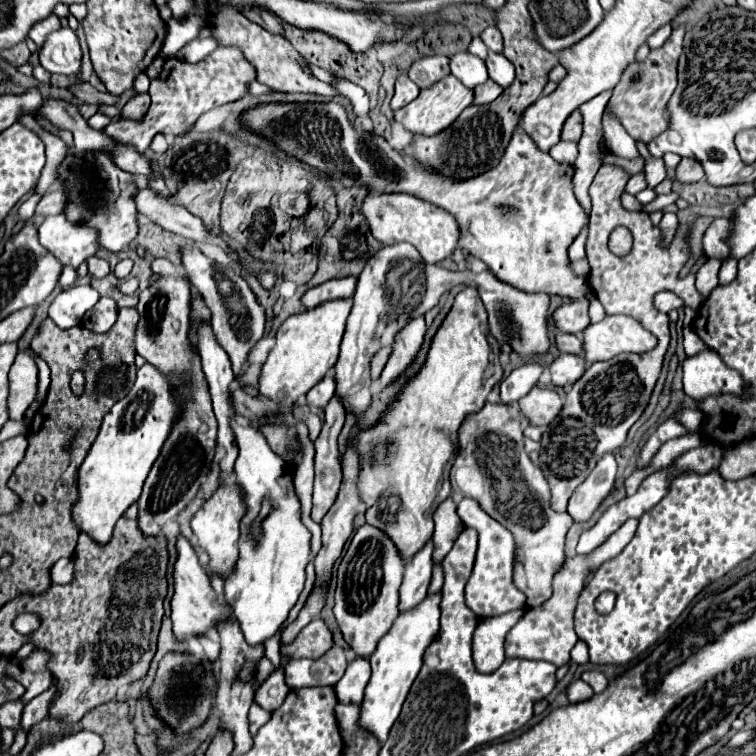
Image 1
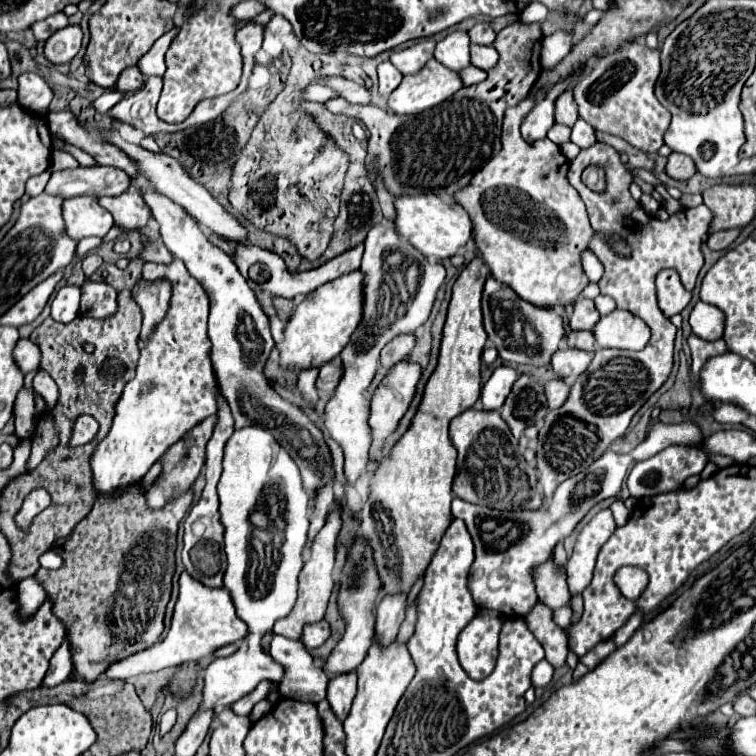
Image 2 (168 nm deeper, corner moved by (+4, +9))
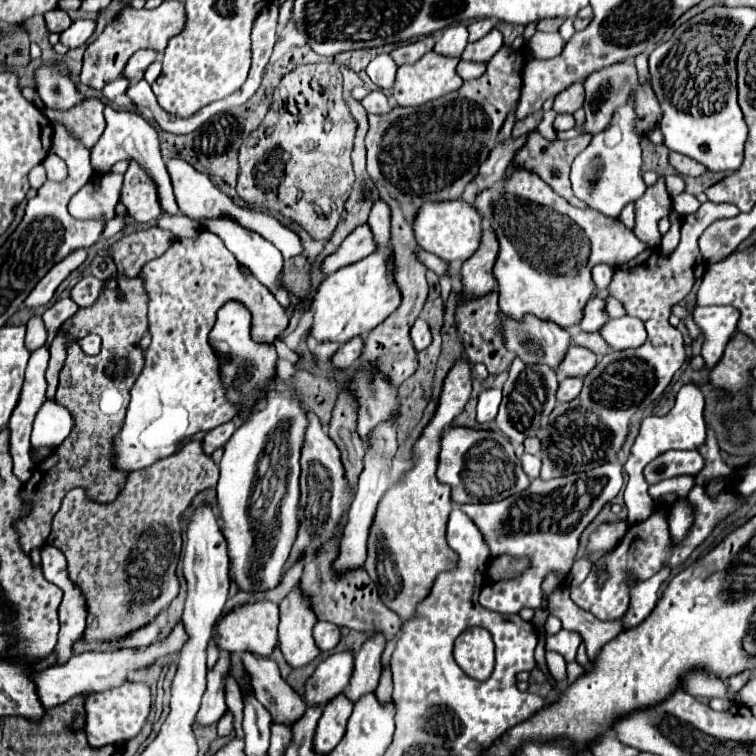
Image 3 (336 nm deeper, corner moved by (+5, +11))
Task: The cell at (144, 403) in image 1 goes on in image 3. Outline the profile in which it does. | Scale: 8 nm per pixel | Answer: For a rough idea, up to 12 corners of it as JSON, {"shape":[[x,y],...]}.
{"shape":[[207,229],[141,273],[151,345],[113,467],[145,469],[235,417],[207,341],[223,301],[255,341],[289,325]]}

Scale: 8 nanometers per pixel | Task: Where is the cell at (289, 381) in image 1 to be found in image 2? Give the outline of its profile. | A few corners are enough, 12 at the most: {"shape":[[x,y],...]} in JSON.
{"shape":[[364,273],[308,293],[276,345],[282,367],[338,357],[364,309]]}

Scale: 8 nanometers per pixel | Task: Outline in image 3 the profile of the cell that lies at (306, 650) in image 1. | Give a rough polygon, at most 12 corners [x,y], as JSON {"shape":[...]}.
{"shape":[[317,621],[313,639],[321,651],[339,643],[339,627]]}

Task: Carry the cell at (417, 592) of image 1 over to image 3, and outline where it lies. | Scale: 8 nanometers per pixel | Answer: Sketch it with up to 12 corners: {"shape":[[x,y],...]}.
{"shape":[[375,631],[355,657],[345,695],[357,701],[377,689],[387,637]]}

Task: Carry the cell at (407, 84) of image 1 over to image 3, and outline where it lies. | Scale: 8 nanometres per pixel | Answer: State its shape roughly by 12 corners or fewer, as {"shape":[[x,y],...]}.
{"shape":[[387,53],[377,55],[367,75],[379,89],[389,91],[395,83],[397,65]]}

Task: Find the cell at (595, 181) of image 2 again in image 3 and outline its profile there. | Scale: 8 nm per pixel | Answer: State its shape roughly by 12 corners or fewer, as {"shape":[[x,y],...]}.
{"shape":[[631,101],[571,165],[573,193],[609,217],[637,201]]}

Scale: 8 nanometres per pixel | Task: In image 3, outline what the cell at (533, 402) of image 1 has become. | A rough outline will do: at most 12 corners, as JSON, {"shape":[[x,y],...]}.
{"shape":[[563,379],[557,389],[557,401],[571,401],[581,393],[583,381]]}

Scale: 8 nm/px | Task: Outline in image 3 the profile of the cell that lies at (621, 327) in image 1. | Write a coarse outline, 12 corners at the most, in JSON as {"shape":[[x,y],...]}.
{"shape":[[609,319],[601,337],[615,351],[641,347],[647,331],[641,319]]}

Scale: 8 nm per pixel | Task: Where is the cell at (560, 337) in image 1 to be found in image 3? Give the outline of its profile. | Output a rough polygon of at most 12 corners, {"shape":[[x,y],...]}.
{"shape":[[583,333],[573,343],[591,349],[603,357],[609,353],[607,343],[599,333]]}

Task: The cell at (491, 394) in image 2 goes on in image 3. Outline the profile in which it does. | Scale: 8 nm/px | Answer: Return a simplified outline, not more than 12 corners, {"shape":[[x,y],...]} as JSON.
{"shape":[[483,389],[477,403],[477,421],[495,419],[501,389]]}

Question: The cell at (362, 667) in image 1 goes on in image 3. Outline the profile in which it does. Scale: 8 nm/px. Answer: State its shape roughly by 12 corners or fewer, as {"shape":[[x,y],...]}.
{"shape":[[339,693],[323,707],[315,751],[331,753],[345,733],[353,701]]}

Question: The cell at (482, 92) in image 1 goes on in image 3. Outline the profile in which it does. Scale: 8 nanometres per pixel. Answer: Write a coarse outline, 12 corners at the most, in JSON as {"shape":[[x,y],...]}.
{"shape":[[459,61],[457,75],[463,81],[481,77],[485,63]]}

